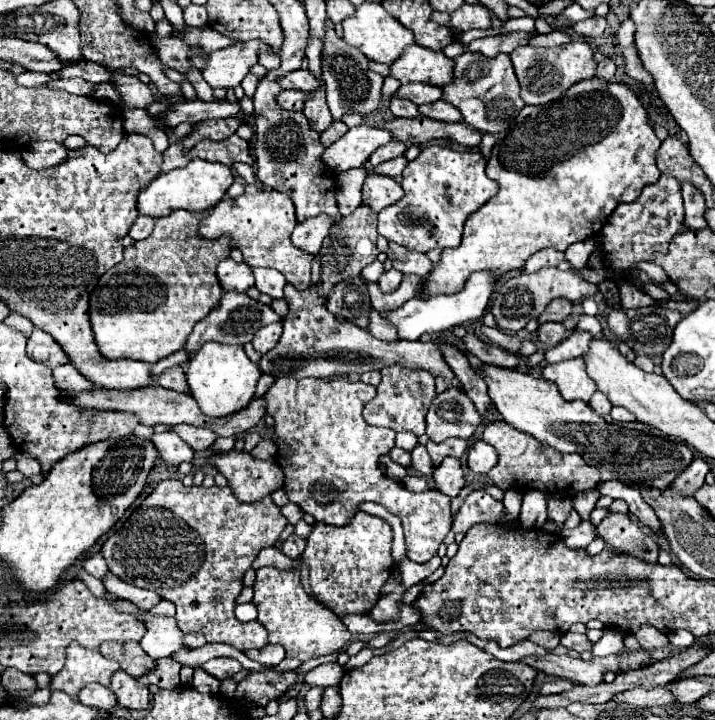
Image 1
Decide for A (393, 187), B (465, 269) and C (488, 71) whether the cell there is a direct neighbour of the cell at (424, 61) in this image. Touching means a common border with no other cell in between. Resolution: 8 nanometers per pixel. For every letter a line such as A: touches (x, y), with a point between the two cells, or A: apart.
A: apart
B: apart
C: touches (453, 74)

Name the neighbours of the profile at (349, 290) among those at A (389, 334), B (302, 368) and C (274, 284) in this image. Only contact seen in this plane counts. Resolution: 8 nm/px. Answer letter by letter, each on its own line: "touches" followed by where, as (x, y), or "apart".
A: touches (369, 319)
B: touches (356, 325)
C: apart

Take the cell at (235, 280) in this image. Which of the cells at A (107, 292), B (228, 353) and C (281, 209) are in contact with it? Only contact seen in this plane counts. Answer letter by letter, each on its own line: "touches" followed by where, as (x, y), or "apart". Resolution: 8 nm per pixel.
A: touches (217, 274)
B: apart
C: touches (248, 265)

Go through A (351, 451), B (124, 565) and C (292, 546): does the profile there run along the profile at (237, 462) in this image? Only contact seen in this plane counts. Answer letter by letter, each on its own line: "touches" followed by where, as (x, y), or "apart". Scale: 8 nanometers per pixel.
A: touches (281, 471)
B: touches (245, 503)
C: apart

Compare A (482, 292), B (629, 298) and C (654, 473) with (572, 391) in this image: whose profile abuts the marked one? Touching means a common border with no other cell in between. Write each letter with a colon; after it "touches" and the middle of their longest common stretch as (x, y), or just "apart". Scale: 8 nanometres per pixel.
A: apart
B: apart
C: touches (559, 391)

